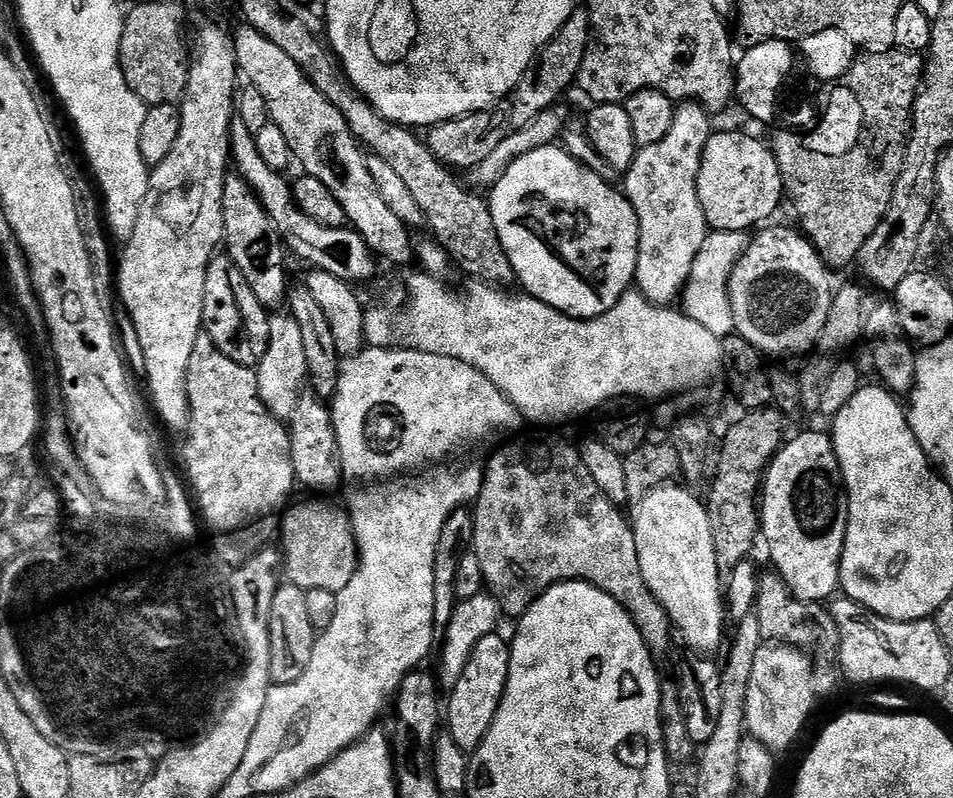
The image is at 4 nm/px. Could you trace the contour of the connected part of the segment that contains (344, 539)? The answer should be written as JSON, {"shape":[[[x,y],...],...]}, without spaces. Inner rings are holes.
{"shape":[[[312,499],[316,500],[304,500],[296,505],[293,503],[283,513],[284,521],[280,524],[280,540],[284,543],[282,572],[287,583],[305,592],[341,592],[346,590],[350,578],[354,578],[356,567],[360,565],[360,551],[356,548],[356,536],[352,532],[352,517],[343,507],[335,508],[332,504],[323,504],[320,501],[323,499]]]}

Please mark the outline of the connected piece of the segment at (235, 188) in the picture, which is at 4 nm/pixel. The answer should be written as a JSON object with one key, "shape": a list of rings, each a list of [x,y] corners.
{"shape":[[[229,174],[224,178],[222,226],[222,244],[226,249],[226,255],[234,262],[234,266],[238,266],[238,270],[242,270],[242,278],[246,278],[250,290],[254,290],[254,298],[258,298],[258,302],[262,302],[266,309],[283,309],[290,291],[288,268],[284,265],[284,242],[254,190],[238,174]]]}

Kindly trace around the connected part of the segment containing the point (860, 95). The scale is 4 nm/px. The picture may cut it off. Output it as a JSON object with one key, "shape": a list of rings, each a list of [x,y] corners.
{"shape":[[[897,48],[882,52],[862,52],[853,60],[850,70],[840,81],[858,99],[863,121],[869,131],[871,128],[886,156],[891,154],[893,148],[905,147],[905,137],[894,136],[894,128],[899,126],[903,114],[905,117],[911,111],[923,81],[925,63],[919,53],[904,52]]]}

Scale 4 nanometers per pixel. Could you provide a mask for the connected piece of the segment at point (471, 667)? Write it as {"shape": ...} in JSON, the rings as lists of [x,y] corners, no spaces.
{"shape":[[[500,634],[482,638],[474,646],[474,654],[470,654],[470,662],[466,662],[466,670],[462,670],[462,678],[458,678],[458,686],[454,686],[454,690],[447,697],[446,730],[452,735],[454,742],[458,742],[458,746],[462,746],[464,752],[469,754],[475,752],[476,747],[486,738],[486,734],[494,722],[494,714],[498,710],[500,700],[506,690],[511,657],[512,650],[509,641],[507,639],[503,640]]]}

